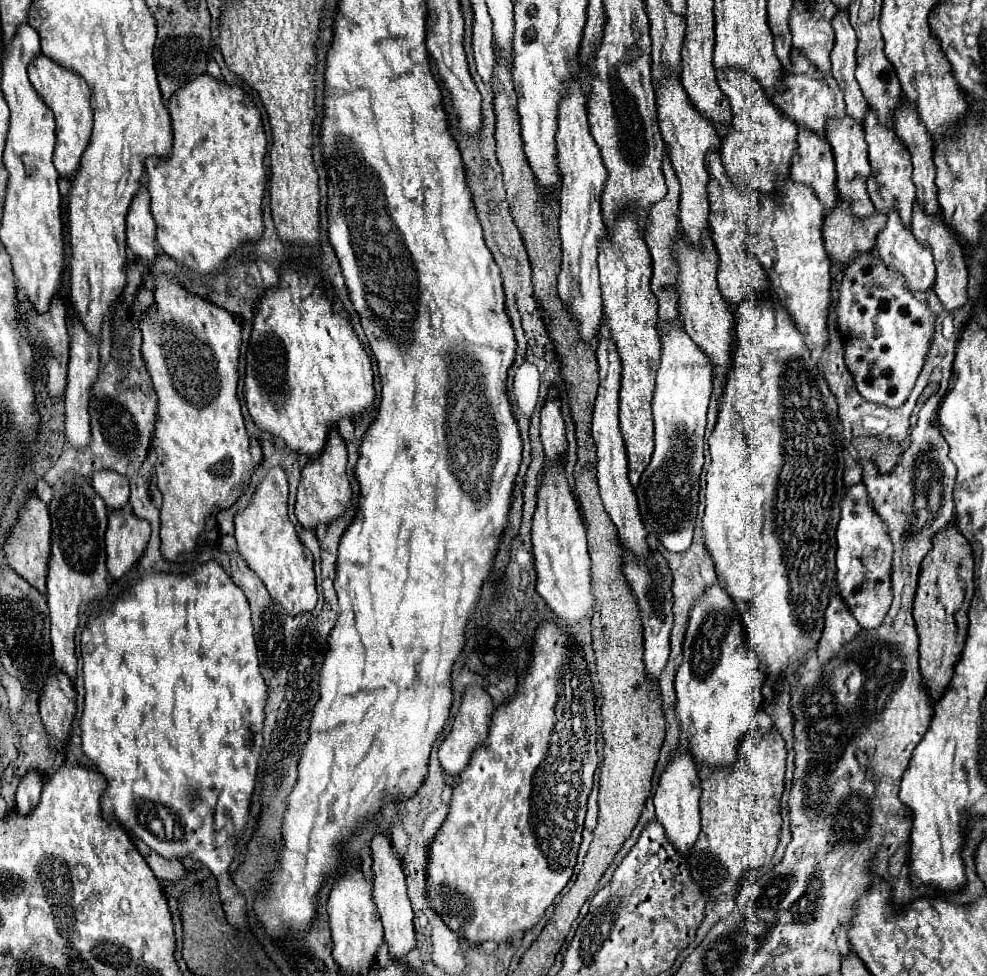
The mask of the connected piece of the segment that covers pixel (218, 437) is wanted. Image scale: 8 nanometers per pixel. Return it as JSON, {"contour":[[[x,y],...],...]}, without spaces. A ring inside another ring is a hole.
{"contour":[[[154,275],[154,287],[154,305],[140,321],[142,359],[158,395],[154,435],[157,444],[157,486],[162,493],[162,555],[170,561],[176,561],[180,553],[194,551],[208,515],[230,507],[242,495],[250,483],[254,463],[248,451],[248,433],[236,395],[240,325],[226,309],[184,289],[176,275]]]}

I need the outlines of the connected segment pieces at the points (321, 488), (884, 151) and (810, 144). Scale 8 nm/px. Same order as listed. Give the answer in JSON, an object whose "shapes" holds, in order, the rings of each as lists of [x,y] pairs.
{"shapes":[[[[332,427],[324,451],[316,459],[310,459],[302,469],[296,495],[296,517],[302,523],[302,527],[316,529],[320,523],[330,523],[332,519],[336,519],[348,507],[352,507],[352,489],[346,477],[346,445],[338,429]]],[[[868,107],[864,119],[864,131],[866,131],[866,141],[868,141],[868,161],[872,167],[872,175],[868,177],[868,195],[876,207],[876,211],[890,211],[896,207],[900,211],[900,217],[904,225],[910,225],[912,219],[912,207],[916,201],[916,187],[912,183],[912,163],[910,163],[910,153],[902,139],[896,135],[892,127],[884,127],[872,107]]],[[[798,125],[796,135],[796,151],[792,155],[790,177],[794,181],[808,183],[820,203],[830,211],[836,205],[836,171],[834,171],[834,155],[828,139],[816,135],[816,131],[808,131],[808,127]]]]}

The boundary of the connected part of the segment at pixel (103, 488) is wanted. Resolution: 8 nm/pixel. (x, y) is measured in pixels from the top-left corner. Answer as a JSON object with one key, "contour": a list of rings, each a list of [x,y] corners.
{"contour":[[[96,471],[92,475],[92,485],[104,499],[108,509],[120,509],[128,503],[128,479],[116,471]]]}

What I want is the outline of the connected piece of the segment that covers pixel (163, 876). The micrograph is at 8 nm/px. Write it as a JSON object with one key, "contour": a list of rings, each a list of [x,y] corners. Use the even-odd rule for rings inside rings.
{"contour":[[[150,851],[144,859],[146,859],[148,867],[154,871],[156,879],[162,881],[164,885],[172,883],[172,881],[176,881],[176,879],[180,879],[180,877],[186,875],[184,865],[178,859],[166,859],[166,857],[158,855],[156,851]]]}

